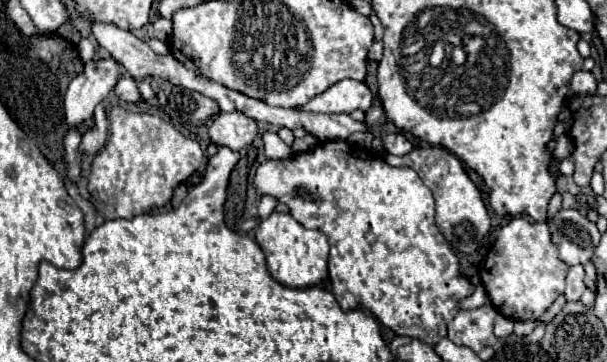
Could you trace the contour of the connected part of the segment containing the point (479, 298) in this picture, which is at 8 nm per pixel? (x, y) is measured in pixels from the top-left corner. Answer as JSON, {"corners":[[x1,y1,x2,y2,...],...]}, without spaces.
{"corners":[[480,284,476,286,476,289,471,296,461,300,461,302,459,303,459,309,460,310,476,309,489,302,490,299,485,290,485,287,482,284]]}

